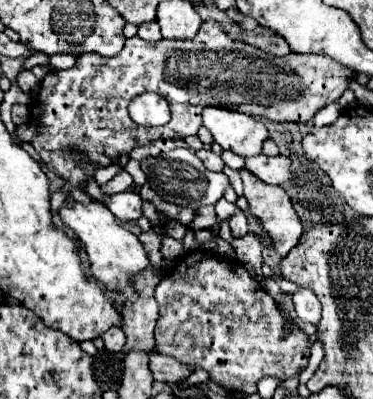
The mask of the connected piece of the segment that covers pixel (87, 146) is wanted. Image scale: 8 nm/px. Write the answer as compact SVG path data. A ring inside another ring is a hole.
M206 20L202 24L202 32L184 42L170 42L170 40L158 40L158 42L146 42L138 36L132 36L126 40L120 54L112 58L104 58L100 54L82 54L78 56L78 62L70 70L50 70L46 78L40 82L40 90L36 92L30 110L32 118L38 122L38 134L32 138L32 146L40 156L40 162L60 176L64 180L64 190L86 190L88 180L94 178L98 168L114 164L122 152L132 152L136 146L152 144L160 138L186 138L190 134L196 134L202 126L202 108L204 106L224 106L230 110L240 110L250 116L264 116L268 120L276 122L308 122L312 116L324 108L326 104L338 100L342 92L348 88L348 80L354 76L354 72L326 56L320 54L288 54L288 56L272 56L256 46L250 46L240 40L232 40L218 22ZM170 74L204 74L204 92L184 90L172 82ZM142 92L156 92L162 94L168 104L172 118L164 126L138 126L130 114L128 104L132 98L136 98Z

